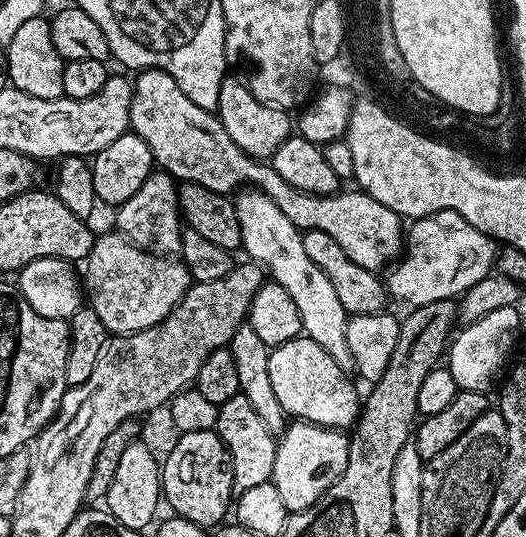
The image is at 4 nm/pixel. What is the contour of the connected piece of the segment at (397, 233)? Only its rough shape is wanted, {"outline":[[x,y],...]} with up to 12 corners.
{"outline":[[167,71],[132,78],[129,128],[158,170],[256,187],[297,229],[384,270],[403,219],[360,191],[299,191],[235,147]]}

